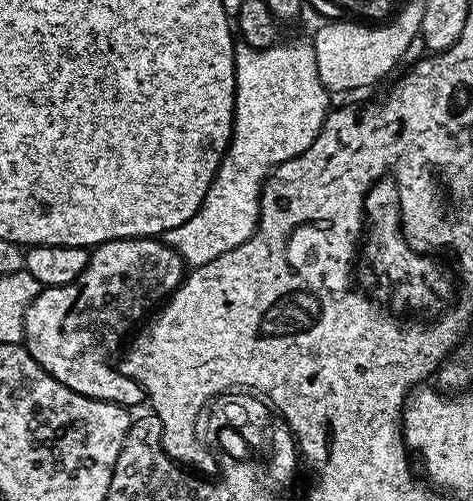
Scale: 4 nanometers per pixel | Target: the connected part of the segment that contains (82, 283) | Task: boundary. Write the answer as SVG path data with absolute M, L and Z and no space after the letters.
M156 237L117 238L113 242L104 242L90 253L87 268L83 268L83 272L79 272L71 284L44 287L39 296L35 296L25 313L23 345L29 355L59 384L67 384L67 388L88 398L134 408L140 402L144 403L147 395L138 382L121 373L115 365L115 355L126 341L125 333L129 329L132 331L149 309L152 311L158 303L175 293L181 287L186 273L185 261L165 241Z

